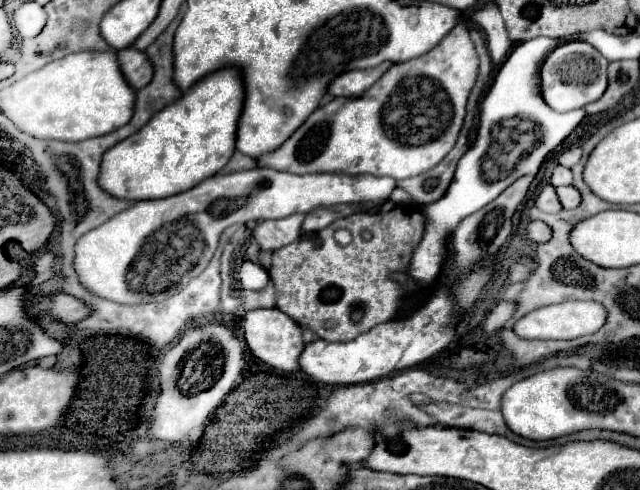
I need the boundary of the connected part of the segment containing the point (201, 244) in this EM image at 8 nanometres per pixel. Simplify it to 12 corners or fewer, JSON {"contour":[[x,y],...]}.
{"contour":[[214,175],[82,235],[82,285],[160,301],[234,223],[388,199],[394,179]]}

